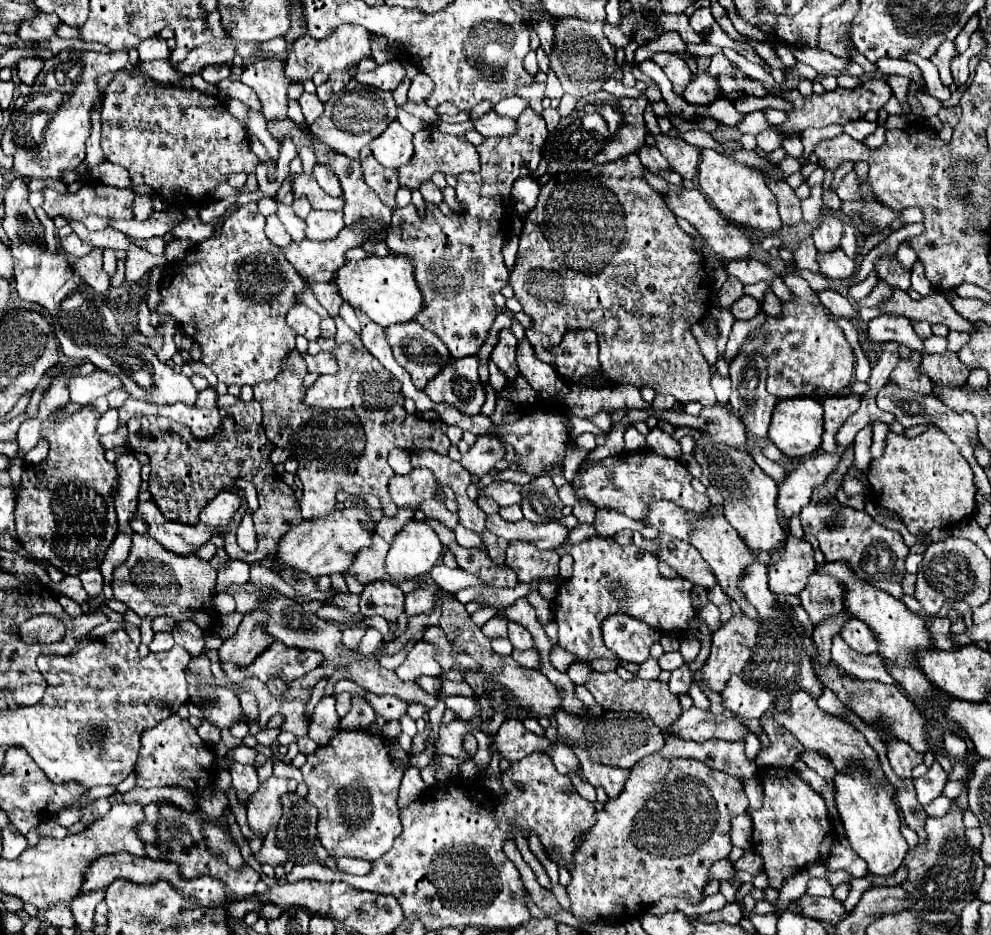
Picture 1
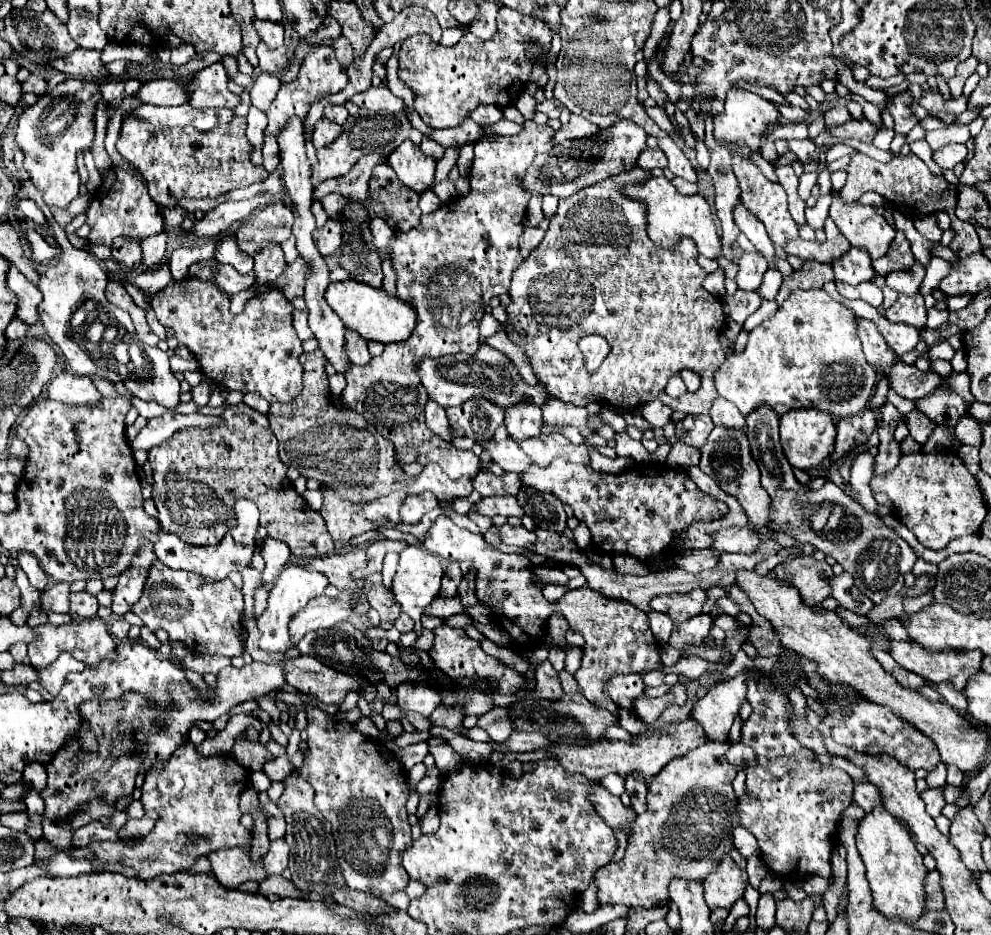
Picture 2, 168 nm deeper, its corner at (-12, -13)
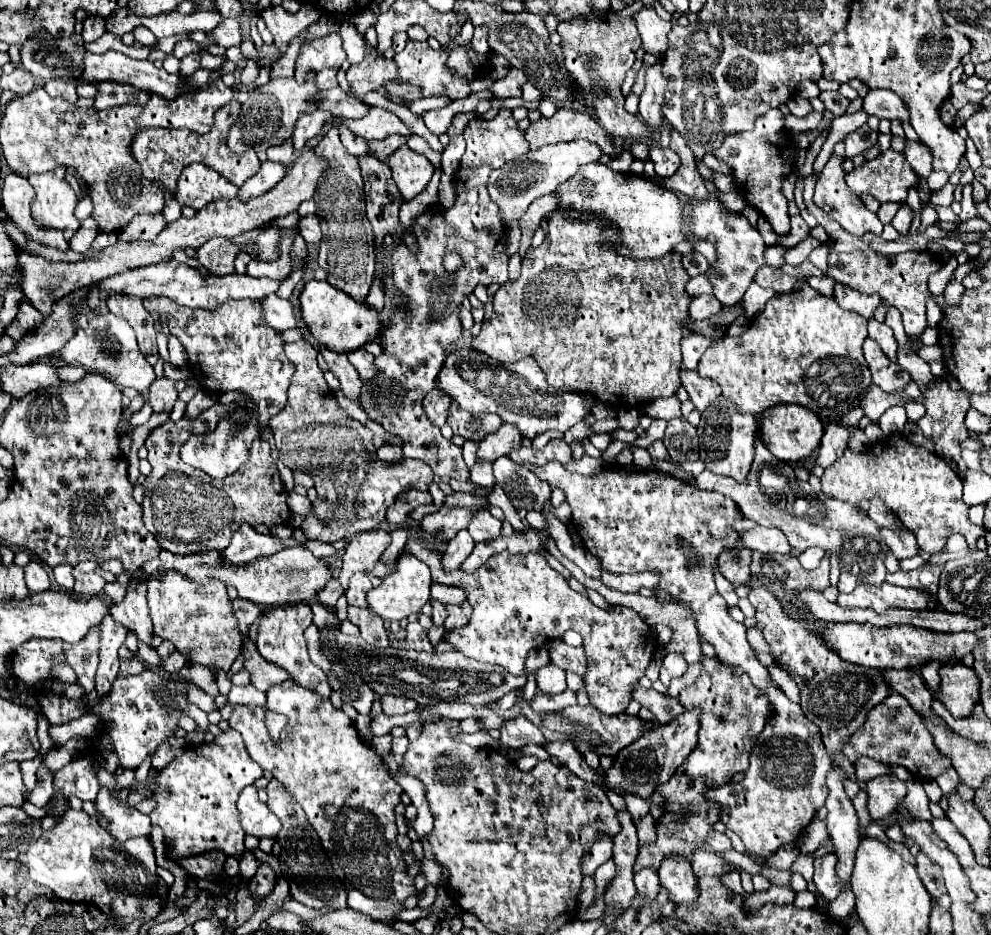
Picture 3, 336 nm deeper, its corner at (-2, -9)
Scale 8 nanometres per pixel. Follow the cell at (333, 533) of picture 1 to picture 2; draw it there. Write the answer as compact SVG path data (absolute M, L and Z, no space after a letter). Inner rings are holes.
M288 563L282 569L282 573L278 575L278 581L276 581L276 585L270 591L266 611L258 617L258 627L262 631L260 649L270 651L270 653L288 651L292 647L290 635L288 635L288 621L290 621L290 617L296 611L300 611L310 599L320 597L326 587L328 587L328 579L324 575L320 575L320 571L308 571L304 563Z

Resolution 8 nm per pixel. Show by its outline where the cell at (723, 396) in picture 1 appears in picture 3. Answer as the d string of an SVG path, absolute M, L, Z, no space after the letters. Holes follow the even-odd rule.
M804 285L798 293L770 299L740 337L726 335L710 345L698 371L712 377L722 387L722 395L734 401L740 411L760 415L774 403L798 403L824 421L840 419L858 405L872 383L862 355L866 327L868 321L862 315L844 311L832 295L826 297Z

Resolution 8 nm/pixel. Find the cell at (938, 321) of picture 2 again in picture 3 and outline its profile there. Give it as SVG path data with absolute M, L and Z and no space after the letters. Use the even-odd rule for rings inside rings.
M950 253L948 263L945 264L934 274L931 274L928 279L928 287L930 292L934 295L940 295L943 293L948 282L951 280L953 271L958 266L957 257L954 253Z

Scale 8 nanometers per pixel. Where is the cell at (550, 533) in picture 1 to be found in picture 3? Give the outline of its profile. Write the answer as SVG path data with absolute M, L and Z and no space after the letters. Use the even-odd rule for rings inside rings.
M478 509L472 515L468 533L472 535L474 541L488 541L488 539L496 539L502 531L502 523L490 515L490 511L486 509Z

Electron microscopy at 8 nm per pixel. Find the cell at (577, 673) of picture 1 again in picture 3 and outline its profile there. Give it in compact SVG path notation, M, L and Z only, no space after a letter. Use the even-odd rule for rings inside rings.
M640 685L634 689L634 699L640 701L644 707L648 707L660 725L666 725L670 723L670 719L676 719L678 715L684 713L684 707L680 705L678 697L662 695L654 689L644 689Z

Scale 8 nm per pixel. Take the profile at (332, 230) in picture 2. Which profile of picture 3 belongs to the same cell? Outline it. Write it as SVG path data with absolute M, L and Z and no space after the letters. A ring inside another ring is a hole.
M308 215L308 217L300 217L300 223L298 223L298 229L300 229L300 235L304 237L304 241L308 245L316 245L320 243L322 239L322 231L320 231L320 221L316 215Z

